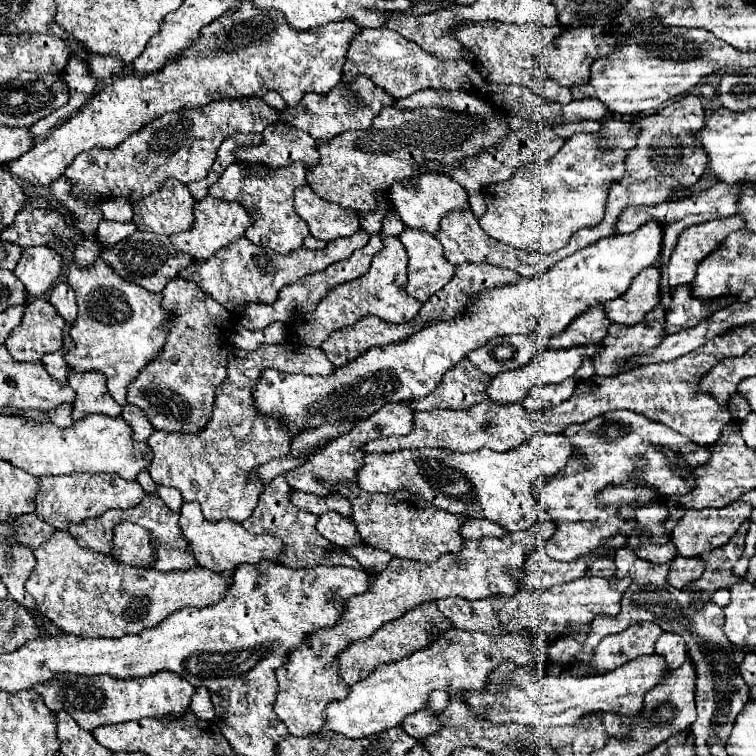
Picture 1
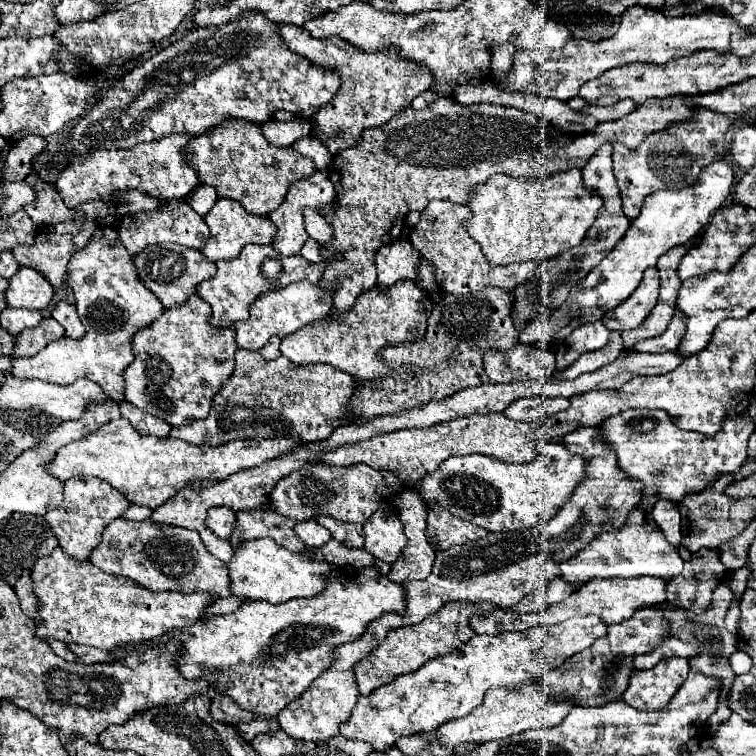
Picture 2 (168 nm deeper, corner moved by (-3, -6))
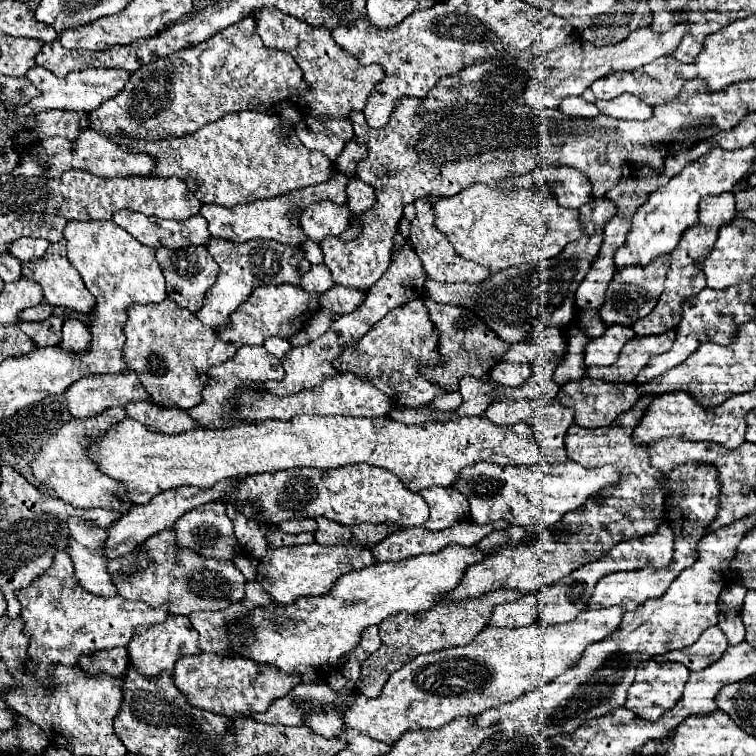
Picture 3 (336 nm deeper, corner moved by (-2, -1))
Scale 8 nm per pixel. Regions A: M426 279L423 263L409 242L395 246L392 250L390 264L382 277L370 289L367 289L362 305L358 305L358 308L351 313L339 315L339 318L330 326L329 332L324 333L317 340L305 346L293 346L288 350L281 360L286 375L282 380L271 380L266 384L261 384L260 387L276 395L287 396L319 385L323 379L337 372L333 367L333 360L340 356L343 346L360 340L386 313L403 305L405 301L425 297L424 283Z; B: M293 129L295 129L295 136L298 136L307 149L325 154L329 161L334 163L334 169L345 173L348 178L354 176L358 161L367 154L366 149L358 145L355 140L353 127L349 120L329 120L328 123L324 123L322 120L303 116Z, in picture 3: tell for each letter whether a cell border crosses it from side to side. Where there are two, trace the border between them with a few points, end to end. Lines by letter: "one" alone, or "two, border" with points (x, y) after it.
A: one
B: two, border (353, 138), (345, 142), (334, 163)

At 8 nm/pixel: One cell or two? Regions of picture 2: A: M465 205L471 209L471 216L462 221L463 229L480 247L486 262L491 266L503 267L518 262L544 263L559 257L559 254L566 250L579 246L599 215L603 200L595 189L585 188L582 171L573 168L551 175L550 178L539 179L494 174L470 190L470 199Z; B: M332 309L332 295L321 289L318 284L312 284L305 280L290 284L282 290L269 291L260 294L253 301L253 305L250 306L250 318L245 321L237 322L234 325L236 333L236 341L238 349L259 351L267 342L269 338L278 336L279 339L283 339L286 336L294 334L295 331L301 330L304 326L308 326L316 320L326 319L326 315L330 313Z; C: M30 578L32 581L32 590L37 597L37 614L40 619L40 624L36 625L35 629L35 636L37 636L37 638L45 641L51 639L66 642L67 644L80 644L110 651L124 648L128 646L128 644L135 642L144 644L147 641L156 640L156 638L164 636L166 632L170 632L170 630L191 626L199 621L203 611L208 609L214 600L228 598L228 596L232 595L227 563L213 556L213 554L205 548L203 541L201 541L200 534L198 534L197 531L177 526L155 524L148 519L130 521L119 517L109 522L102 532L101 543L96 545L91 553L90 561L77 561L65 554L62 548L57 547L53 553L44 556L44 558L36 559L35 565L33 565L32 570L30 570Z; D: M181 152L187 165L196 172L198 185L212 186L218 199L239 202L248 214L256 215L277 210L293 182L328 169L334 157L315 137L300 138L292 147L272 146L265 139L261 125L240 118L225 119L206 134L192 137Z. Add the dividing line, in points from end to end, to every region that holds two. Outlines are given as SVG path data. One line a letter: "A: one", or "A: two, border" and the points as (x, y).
A: one
B: one
C: two, border (89, 561), (107, 573), (115, 576), (123, 575), (151, 591), (207, 592), (215, 599)
D: two, border (291, 148), (303, 156), (309, 157), (317, 170)

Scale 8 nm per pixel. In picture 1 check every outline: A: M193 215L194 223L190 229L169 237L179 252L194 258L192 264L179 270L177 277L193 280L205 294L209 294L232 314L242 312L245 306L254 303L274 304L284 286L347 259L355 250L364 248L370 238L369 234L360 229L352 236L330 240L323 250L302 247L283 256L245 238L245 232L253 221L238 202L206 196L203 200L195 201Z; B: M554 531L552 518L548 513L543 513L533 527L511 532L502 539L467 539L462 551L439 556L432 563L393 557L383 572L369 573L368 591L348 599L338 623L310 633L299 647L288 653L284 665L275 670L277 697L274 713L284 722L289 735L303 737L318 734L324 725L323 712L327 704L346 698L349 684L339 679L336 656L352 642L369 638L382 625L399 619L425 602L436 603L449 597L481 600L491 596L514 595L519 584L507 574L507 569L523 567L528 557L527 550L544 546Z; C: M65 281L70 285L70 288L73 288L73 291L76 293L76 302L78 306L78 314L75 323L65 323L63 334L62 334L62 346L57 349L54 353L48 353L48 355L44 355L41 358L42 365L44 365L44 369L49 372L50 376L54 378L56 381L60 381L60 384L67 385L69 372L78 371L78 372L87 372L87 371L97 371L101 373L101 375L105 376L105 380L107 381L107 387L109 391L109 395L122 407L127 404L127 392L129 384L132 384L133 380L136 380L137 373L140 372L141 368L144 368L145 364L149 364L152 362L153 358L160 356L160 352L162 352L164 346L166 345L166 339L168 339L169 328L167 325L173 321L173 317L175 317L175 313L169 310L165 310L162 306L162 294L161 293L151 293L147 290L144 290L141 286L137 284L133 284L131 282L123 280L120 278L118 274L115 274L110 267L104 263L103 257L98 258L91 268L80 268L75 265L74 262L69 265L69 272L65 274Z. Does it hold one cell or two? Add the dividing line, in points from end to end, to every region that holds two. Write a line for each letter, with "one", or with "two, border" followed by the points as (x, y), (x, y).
A: two, border (244, 237), (232, 240), (206, 259), (194, 261)
B: one
C: two, border (73, 323), (69, 331), (72, 345), (64, 357), (67, 366), (71, 370)

